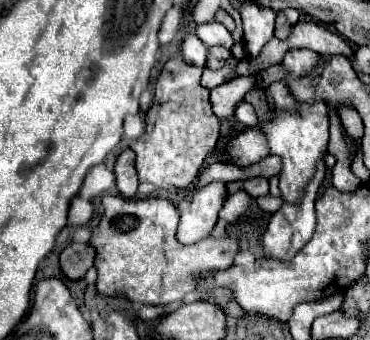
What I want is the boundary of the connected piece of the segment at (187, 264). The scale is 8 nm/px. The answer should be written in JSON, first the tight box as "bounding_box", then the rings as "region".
{"bounding_box":[91,195,239,307],"region":[[[105,195],[101,199],[103,215],[97,227],[91,231],[91,247],[95,247],[95,269],[97,269],[97,291],[103,297],[125,297],[133,303],[157,305],[157,307],[175,307],[183,301],[185,295],[195,291],[199,279],[195,279],[195,271],[221,271],[233,265],[233,257],[239,251],[239,241],[231,237],[205,237],[193,245],[181,245],[175,239],[179,211],[169,199],[141,199],[127,201],[119,195]]]}

